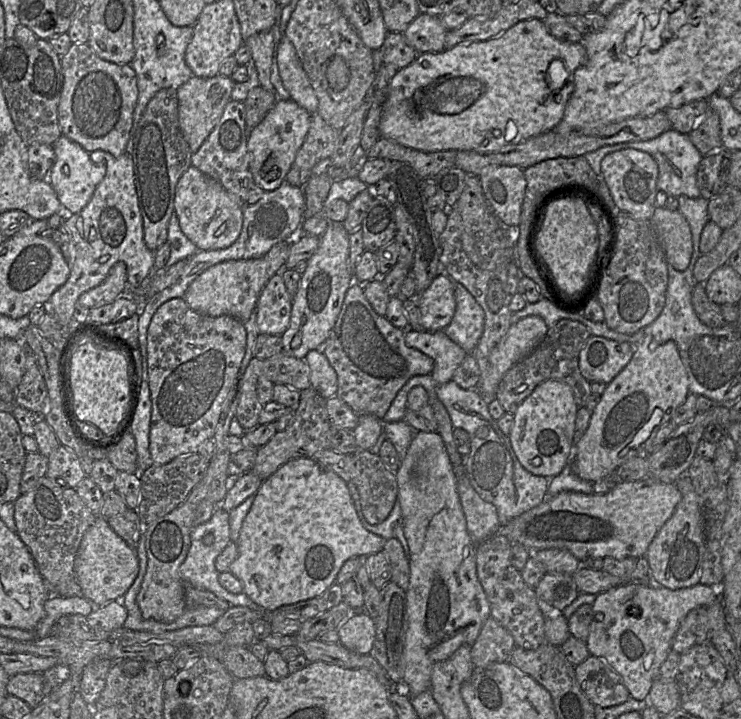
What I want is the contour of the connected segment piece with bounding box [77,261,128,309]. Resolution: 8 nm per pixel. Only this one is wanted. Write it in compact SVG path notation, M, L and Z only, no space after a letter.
M119 261L100 285L80 295L77 304L91 309L111 303L124 294L128 294L127 266Z

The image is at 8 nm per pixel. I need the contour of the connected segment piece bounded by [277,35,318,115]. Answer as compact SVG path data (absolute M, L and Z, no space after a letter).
M281 35L278 45L277 63L282 84L290 99L307 113L318 114L318 99L294 45L285 35Z

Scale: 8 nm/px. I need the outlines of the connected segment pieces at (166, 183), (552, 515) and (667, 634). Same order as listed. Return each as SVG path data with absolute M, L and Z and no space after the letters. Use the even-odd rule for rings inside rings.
M163 88L149 101L135 130L134 144L131 139L127 146L134 161L135 183L139 207L143 218L144 241L147 247L156 251L167 241L168 225L174 214L174 200L179 179L192 166L192 152L183 135L179 122L178 93L175 88Z
M654 477L618 483L605 494L563 491L554 497L546 498L538 506L512 519L506 526L501 528L500 532L512 544L521 544L530 551L551 548L566 549L582 563L593 558L640 558L645 556L651 541L671 517L681 498L682 495L675 483L663 483Z
M630 582L599 593L592 604L593 620L586 640L589 653L603 659L622 677L631 697L647 700L681 622L689 611L717 598L718 588L701 583L671 590L657 583ZM649 652L654 652L655 658L650 668L645 668L643 662Z

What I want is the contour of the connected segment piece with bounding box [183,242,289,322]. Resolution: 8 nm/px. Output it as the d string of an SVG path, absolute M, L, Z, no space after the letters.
M279 242L260 258L229 260L213 265L189 285L183 299L193 311L201 315L229 315L244 322L256 308L259 295L267 282L285 264L288 252L288 242Z

